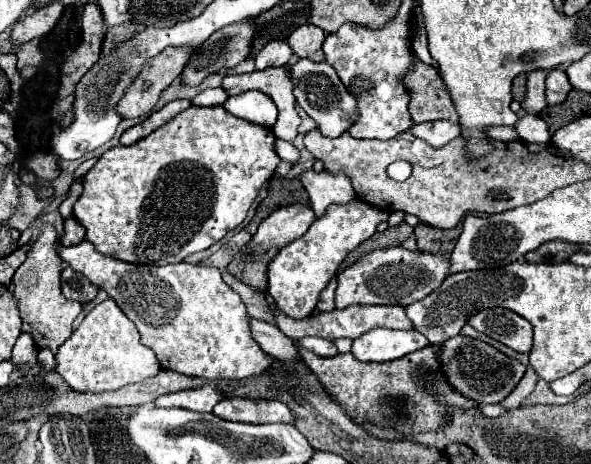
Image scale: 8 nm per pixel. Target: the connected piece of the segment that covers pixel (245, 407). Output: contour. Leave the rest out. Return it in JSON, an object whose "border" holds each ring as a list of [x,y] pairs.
{"border":[[[222,399],[212,413],[226,421],[240,423],[294,423],[290,409],[280,401]]]}

